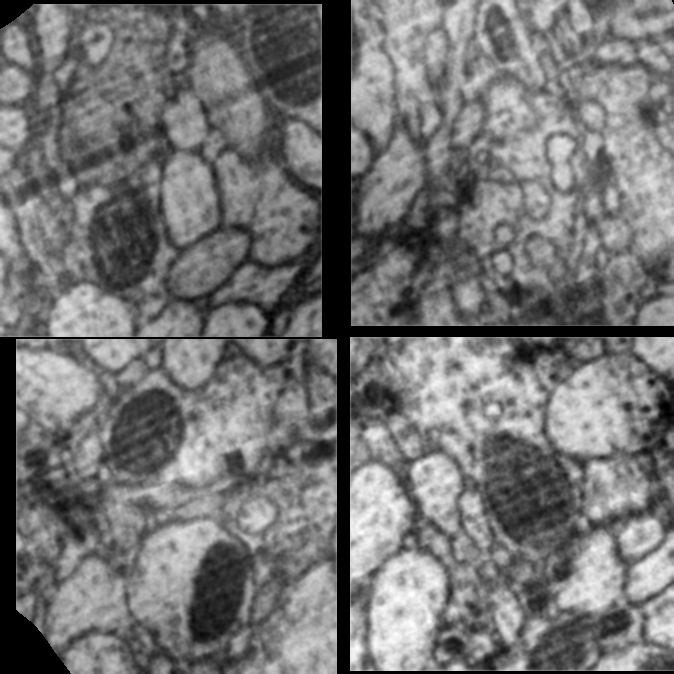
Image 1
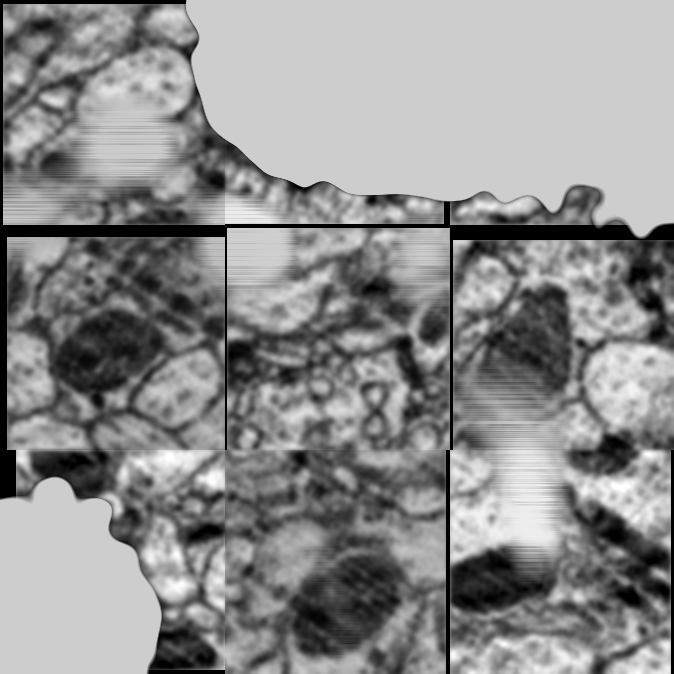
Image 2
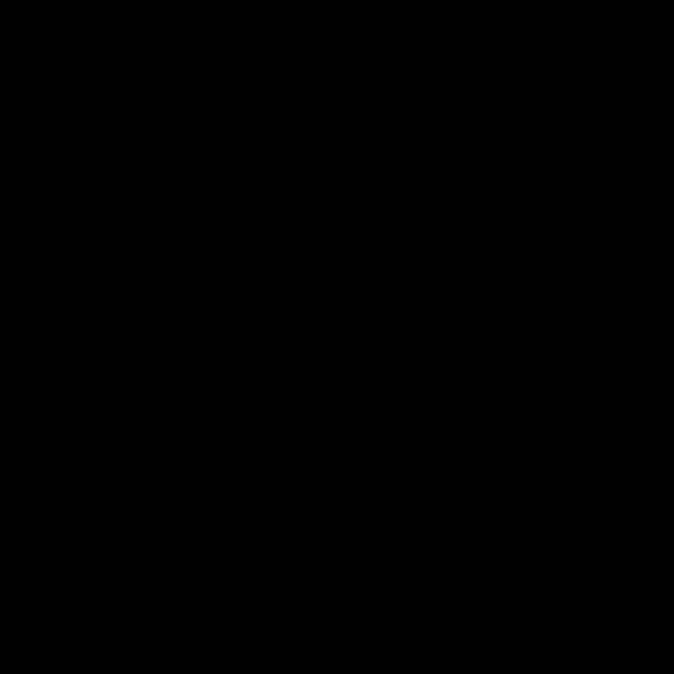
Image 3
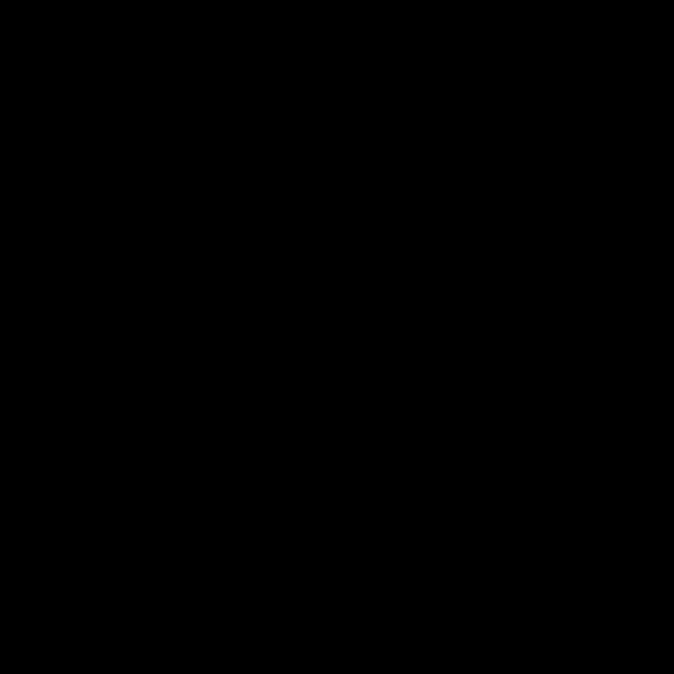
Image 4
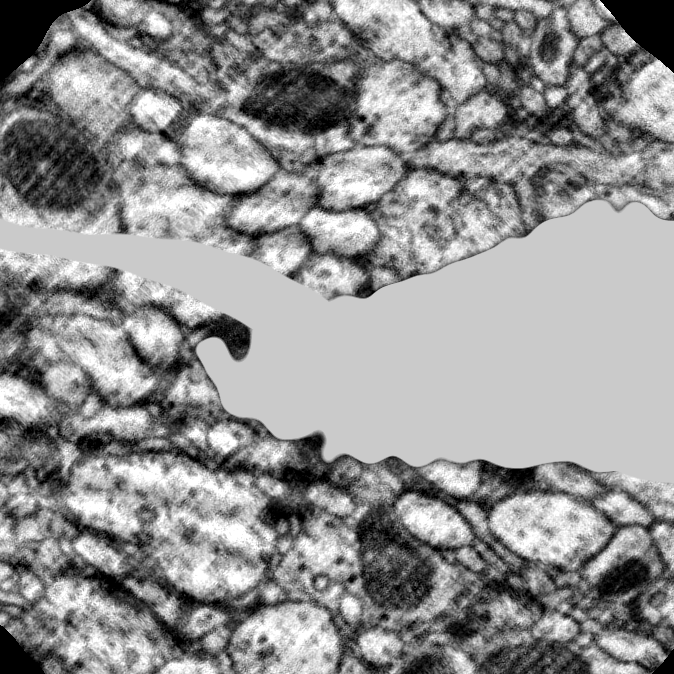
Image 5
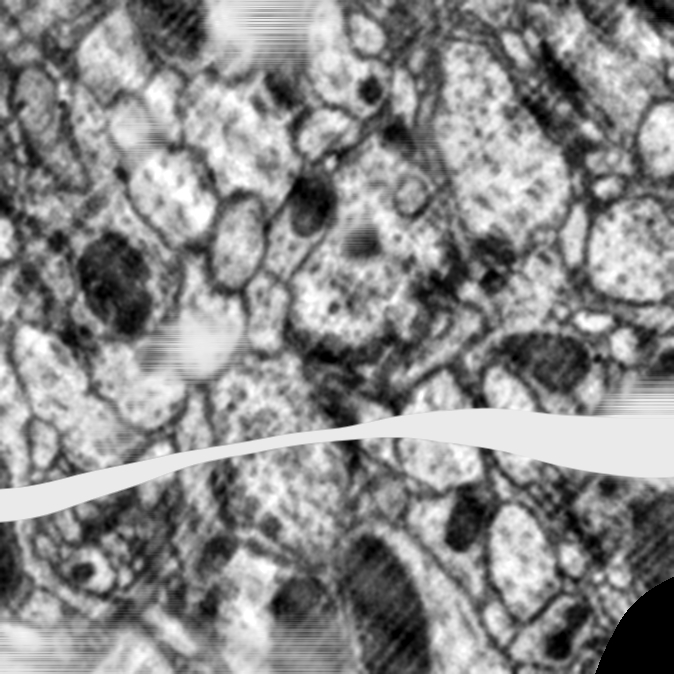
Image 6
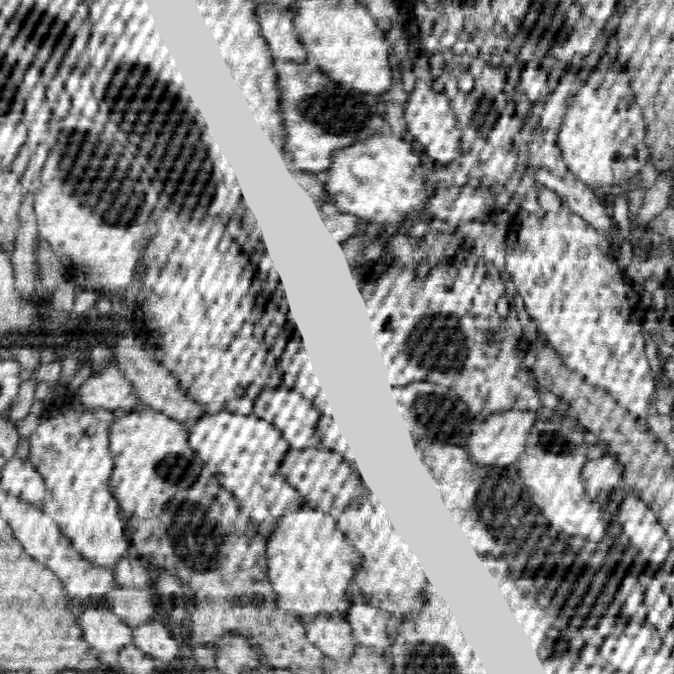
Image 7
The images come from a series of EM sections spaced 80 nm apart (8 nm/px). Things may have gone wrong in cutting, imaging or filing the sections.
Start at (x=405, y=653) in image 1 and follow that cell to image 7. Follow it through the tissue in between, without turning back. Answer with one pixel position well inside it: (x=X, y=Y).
(x=340, y=35)

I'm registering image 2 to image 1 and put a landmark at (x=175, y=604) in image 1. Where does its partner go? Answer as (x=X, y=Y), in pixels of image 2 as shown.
(x=463, y=549)

